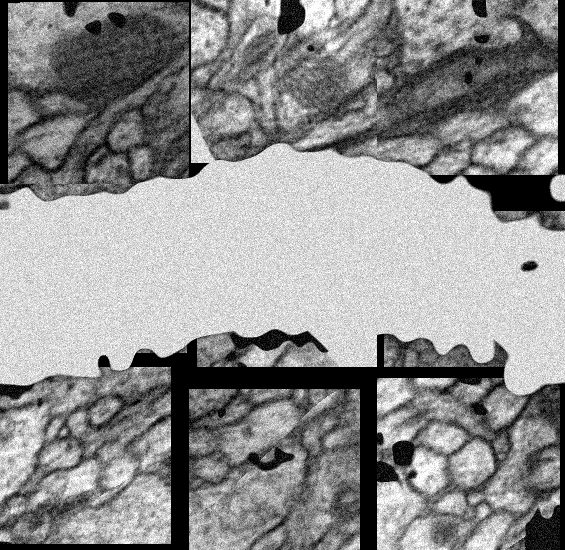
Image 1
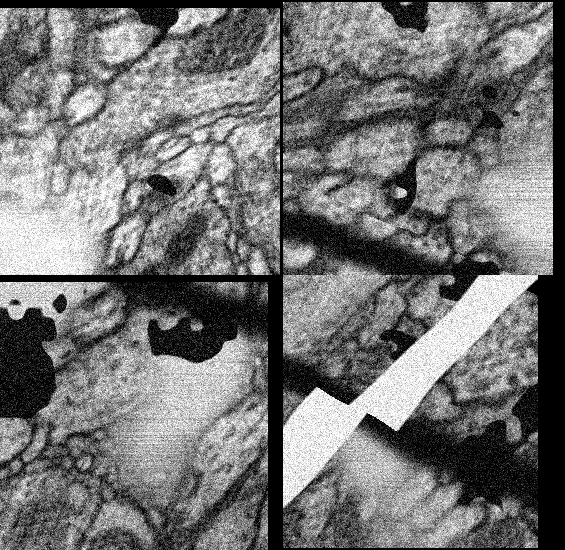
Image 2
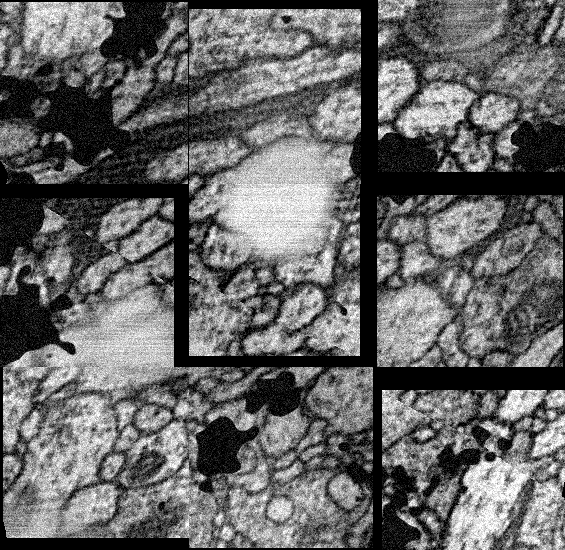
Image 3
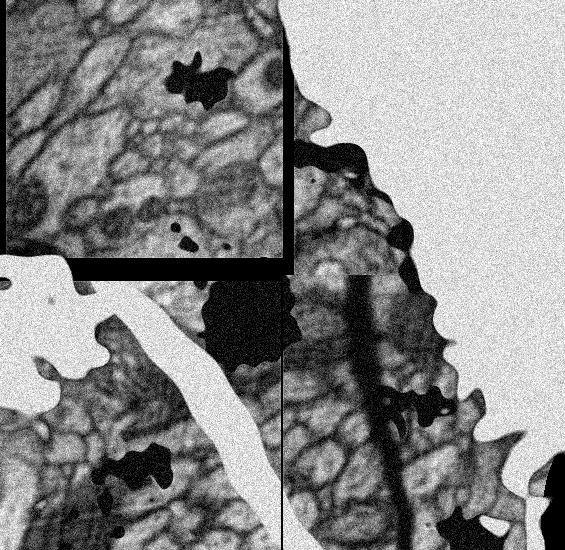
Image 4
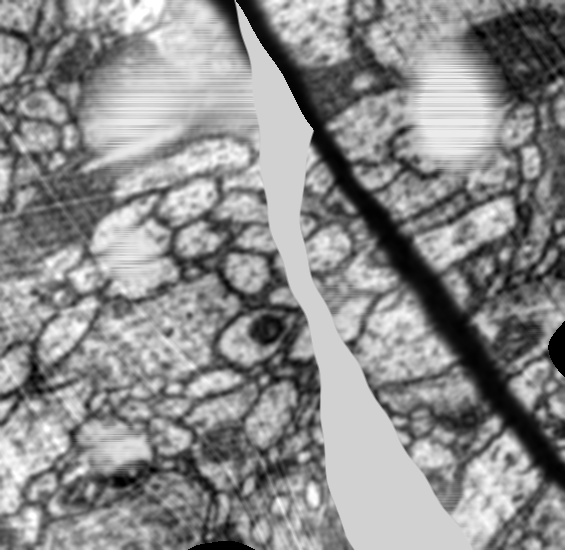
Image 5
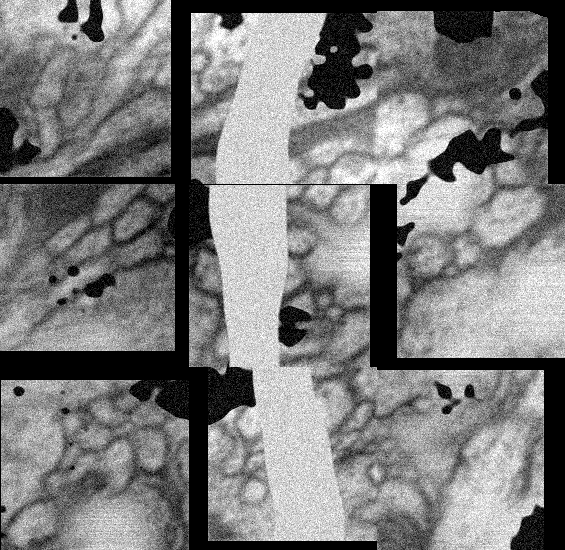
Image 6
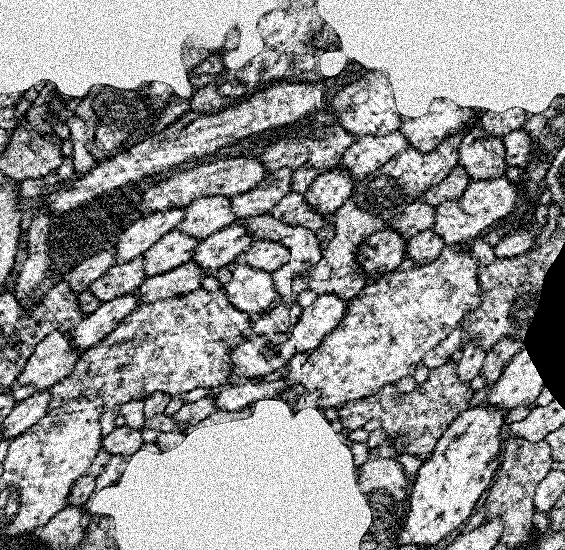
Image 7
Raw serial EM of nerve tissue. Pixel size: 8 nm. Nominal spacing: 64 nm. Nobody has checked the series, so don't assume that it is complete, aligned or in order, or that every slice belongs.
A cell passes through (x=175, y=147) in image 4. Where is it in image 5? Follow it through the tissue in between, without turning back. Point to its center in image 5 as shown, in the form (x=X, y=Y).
(x=175, y=406)

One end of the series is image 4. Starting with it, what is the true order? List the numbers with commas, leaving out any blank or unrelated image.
4, 5, 1, 7, 6, 3, 2

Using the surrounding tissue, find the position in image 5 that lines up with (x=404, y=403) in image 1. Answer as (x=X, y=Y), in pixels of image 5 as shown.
(x=215, y=208)

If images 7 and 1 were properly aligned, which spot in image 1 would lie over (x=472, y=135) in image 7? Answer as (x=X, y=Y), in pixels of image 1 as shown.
(x=98, y=152)

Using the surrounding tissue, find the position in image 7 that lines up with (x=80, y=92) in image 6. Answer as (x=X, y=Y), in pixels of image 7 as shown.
(x=120, y=114)

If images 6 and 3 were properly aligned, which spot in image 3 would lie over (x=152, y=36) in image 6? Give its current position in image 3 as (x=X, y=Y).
(x=170, y=34)

